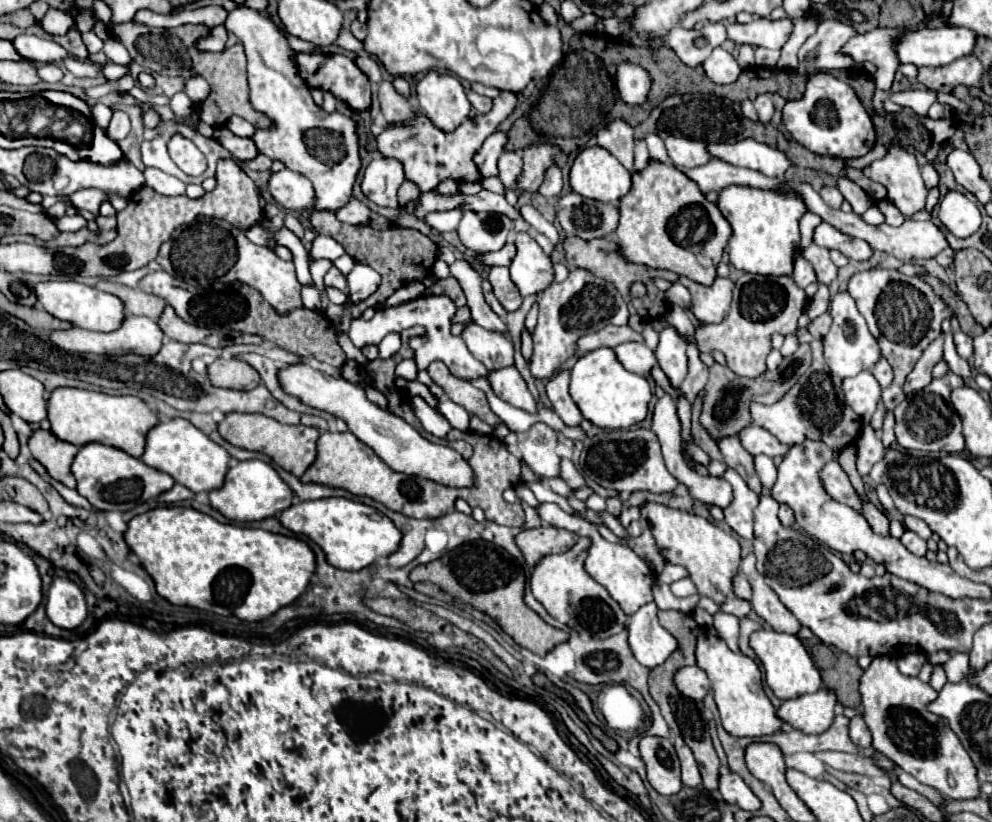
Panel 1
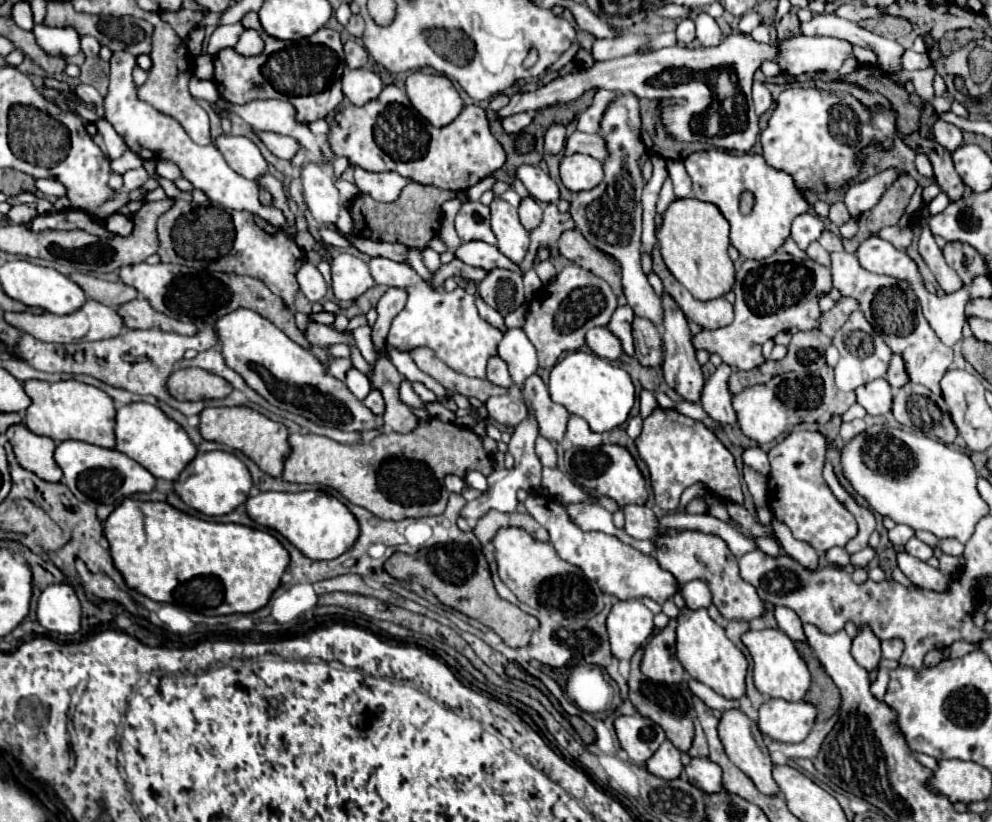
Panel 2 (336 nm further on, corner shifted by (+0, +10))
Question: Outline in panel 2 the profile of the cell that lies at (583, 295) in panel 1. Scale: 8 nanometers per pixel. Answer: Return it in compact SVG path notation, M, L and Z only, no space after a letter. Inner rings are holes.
M568 264L550 284L540 288L540 292L530 302L530 310L528 310L528 316L526 316L524 332L538 350L540 368L552 368L564 352L578 350L580 346L584 346L586 332L590 328L596 328L596 326L608 326L610 316L614 314L616 308L618 308L618 300L616 300L616 294L612 292L612 288L608 286L608 282L594 276L590 270L584 270L584 268L576 266L576 264Z

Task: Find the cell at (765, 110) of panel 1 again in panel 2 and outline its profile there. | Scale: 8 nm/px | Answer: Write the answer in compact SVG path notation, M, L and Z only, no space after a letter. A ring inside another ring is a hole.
M756 82L752 86L752 98L754 98L754 108L756 108L756 114L764 114L770 106L772 106L772 96L770 96L770 90L762 84L762 82Z

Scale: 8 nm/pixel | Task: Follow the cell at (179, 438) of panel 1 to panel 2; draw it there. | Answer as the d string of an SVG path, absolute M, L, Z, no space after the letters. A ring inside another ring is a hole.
M134 402L132 406L122 406L118 408L116 414L116 448L124 450L130 458L136 458L142 466L148 466L156 478L170 480L174 482L180 472L196 458L198 450L186 430L168 418L158 406L146 404L146 402Z

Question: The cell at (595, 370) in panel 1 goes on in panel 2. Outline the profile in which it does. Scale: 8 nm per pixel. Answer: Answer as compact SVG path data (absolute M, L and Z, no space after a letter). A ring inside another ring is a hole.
M584 350L570 352L552 368L548 390L554 402L562 404L570 414L582 416L594 432L610 432L624 424L636 402L630 374L610 360Z

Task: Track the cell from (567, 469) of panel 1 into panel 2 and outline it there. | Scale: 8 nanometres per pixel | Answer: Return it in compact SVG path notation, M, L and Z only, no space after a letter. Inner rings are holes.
M538 436L538 440L536 440L536 454L538 454L538 458L540 458L540 462L542 462L544 466L548 466L548 468L556 468L558 454L556 454L554 444L552 444L548 438Z

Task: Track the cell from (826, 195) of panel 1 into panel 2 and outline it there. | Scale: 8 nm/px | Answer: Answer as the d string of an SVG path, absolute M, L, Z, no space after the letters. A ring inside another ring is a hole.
M834 202L834 204L830 206L828 218L830 218L836 226L840 226L840 224L844 224L844 222L850 218L850 212L848 212L848 208L844 206L844 202Z

